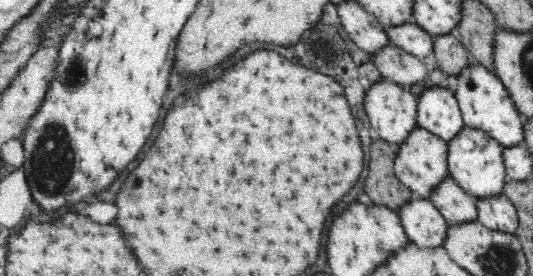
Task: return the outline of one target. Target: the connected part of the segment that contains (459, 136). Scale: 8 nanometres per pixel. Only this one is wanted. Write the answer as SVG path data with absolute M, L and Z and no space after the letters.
M463 126L461 130L447 141L447 171L449 176L467 193L485 198L503 193L503 184L507 181L503 165L503 148L492 136L482 130Z

